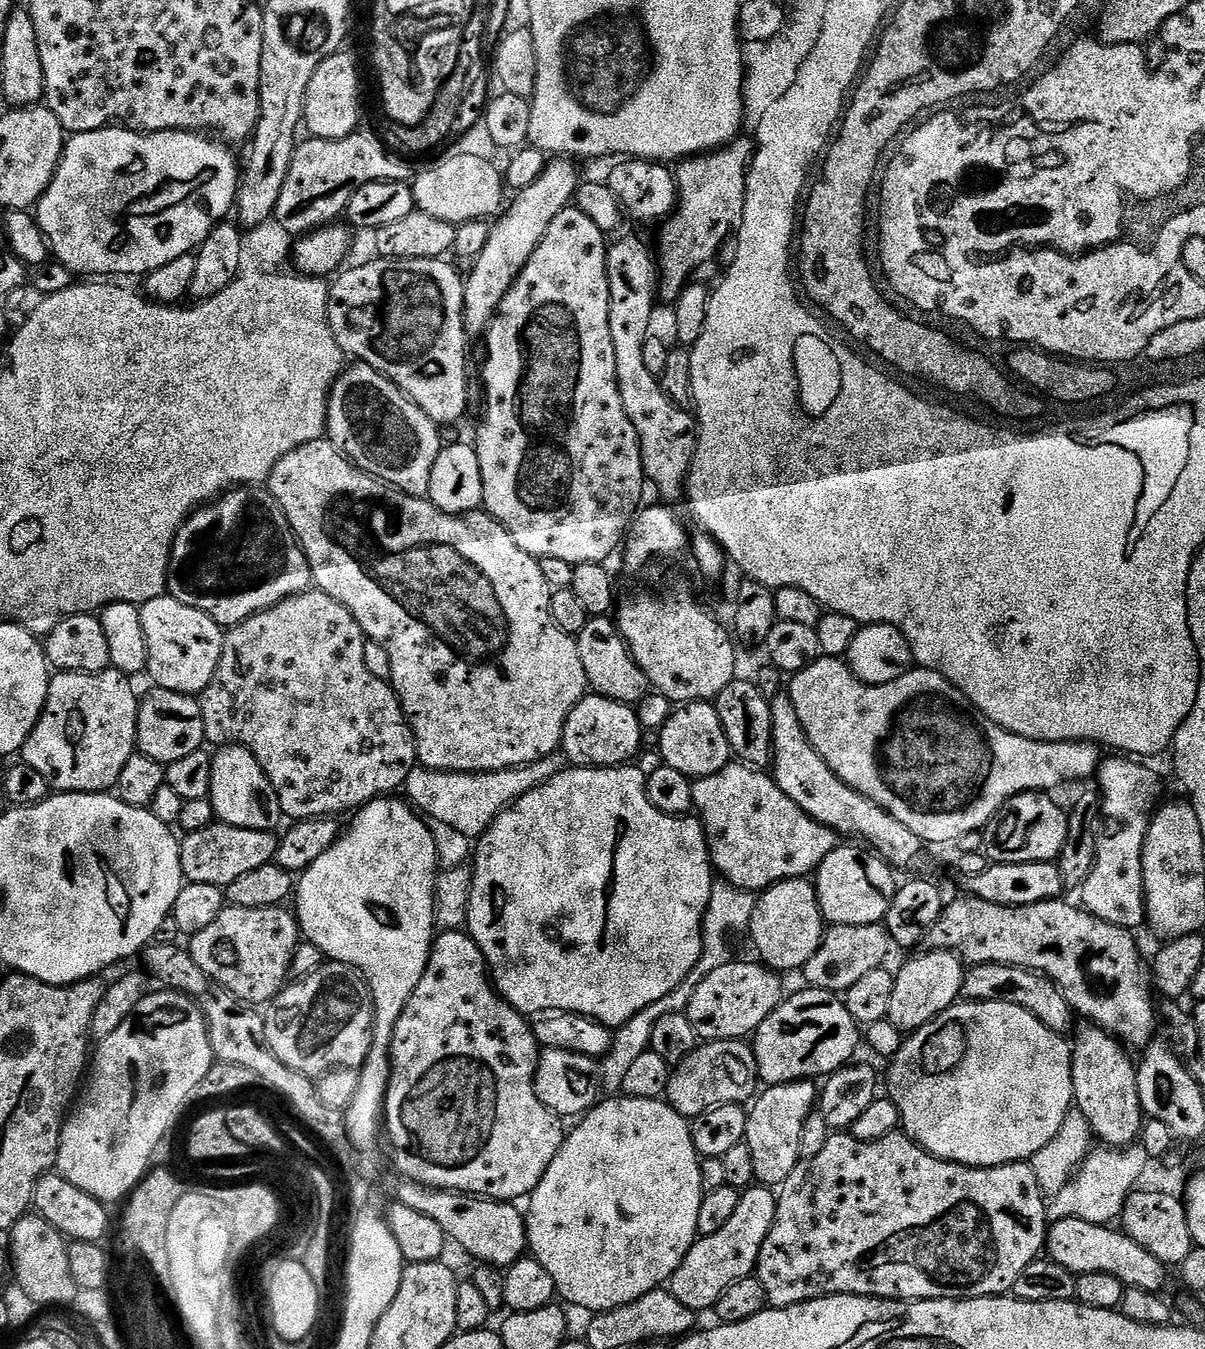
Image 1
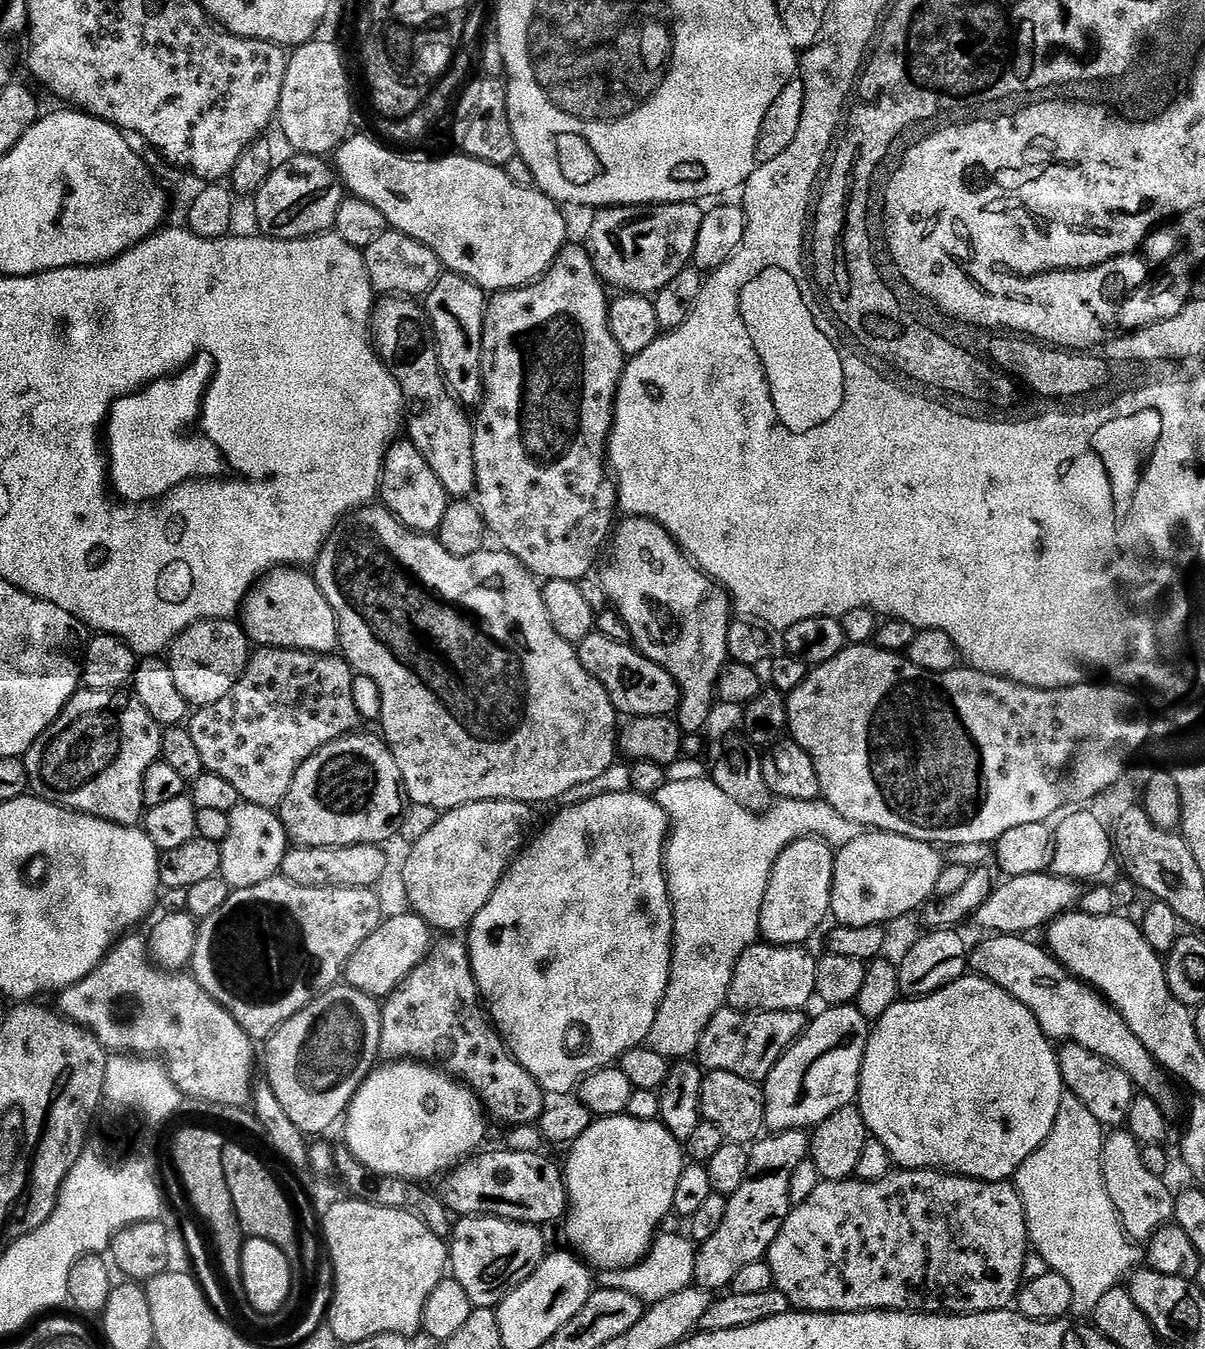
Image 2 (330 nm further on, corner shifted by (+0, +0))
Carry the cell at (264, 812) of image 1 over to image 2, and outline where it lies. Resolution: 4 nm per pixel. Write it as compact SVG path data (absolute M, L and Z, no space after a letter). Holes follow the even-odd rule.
M241 802L228 813L230 834L222 845L222 866L220 875L232 887L249 888L266 882L280 872L284 855L288 852L290 841L288 831L284 828L279 815L273 809L263 808L257 804Z

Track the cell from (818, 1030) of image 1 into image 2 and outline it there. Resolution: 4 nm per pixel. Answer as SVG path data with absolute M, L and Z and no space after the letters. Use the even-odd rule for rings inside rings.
M726 1006L710 1018L710 1026L706 1026L706 1034L702 1034L699 1063L708 1072L729 1072L738 1074L738 1078L763 1082L789 1048L804 1035L804 1015L803 1011L739 1012Z

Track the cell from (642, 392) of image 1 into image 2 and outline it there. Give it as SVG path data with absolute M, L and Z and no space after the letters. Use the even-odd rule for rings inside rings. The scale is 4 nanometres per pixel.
M699 203L690 204L630 204L597 211L590 237L590 255L596 272L609 289L620 288L621 293L651 297L661 292L680 271L692 264L698 230L704 221L705 209Z

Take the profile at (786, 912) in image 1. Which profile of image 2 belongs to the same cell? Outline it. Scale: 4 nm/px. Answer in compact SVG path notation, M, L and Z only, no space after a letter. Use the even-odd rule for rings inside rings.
M815 838L799 840L782 850L768 883L766 898L762 902L760 936L767 943L807 945L807 940L823 926L824 919L829 919L835 861L833 849Z

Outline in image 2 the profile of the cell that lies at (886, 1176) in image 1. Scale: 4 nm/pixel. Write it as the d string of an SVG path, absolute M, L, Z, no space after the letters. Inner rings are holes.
M914 1168L911 1170L893 1170L889 1172L886 1178L882 1178L881 1180L857 1180L855 1178L851 1180L821 1180L818 1187L814 1190L814 1194L810 1194L810 1198L806 1198L806 1202L795 1205L792 1211L788 1213L786 1222L782 1226L778 1238L774 1238L766 1259L770 1270L774 1274L774 1282L776 1283L775 1287L777 1290L782 1294L786 1294L786 1298L792 1303L793 1309L802 1312L870 1312L873 1310L891 1310L894 1312L926 1312L929 1314L967 1314L970 1312L999 1312L1007 1309L1015 1301L1022 1287L1022 1281L1026 1276L1026 1265L1029 1255L1028 1218L1024 1213L1024 1202L1020 1197L1020 1192L1017 1190L1015 1183L1002 1180L972 1180L969 1176L957 1176L943 1170Z

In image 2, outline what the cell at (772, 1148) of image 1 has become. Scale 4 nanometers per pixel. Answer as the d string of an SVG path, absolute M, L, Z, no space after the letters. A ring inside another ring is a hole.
M828 1006L816 1021L809 1023L804 1029L804 1035L789 1048L787 1054L770 1070L768 1079L763 1081L764 1105L767 1131L794 1132L797 1130L812 1130L817 1124L826 1122L830 1114L845 1108L847 1104L857 1099L860 1090L860 1071L864 1065L864 1055L868 1049L870 1021L854 1006Z

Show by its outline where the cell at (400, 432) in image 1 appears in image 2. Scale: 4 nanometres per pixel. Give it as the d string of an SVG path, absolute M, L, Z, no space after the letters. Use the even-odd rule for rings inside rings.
M397 438L388 445L388 453L384 456L382 488L383 507L393 512L407 528L425 534L439 533L442 518L446 518L450 497L442 482L438 482L438 474L430 470L430 462L422 458L418 446L414 446L412 440Z

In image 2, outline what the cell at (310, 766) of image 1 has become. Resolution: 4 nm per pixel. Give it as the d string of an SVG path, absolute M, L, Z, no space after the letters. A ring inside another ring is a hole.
M260 648L251 653L240 681L218 702L197 707L186 727L202 754L205 773L220 775L238 790L241 801L279 809L302 766L330 742L353 735L360 724L354 669L343 655L299 652L293 648Z

